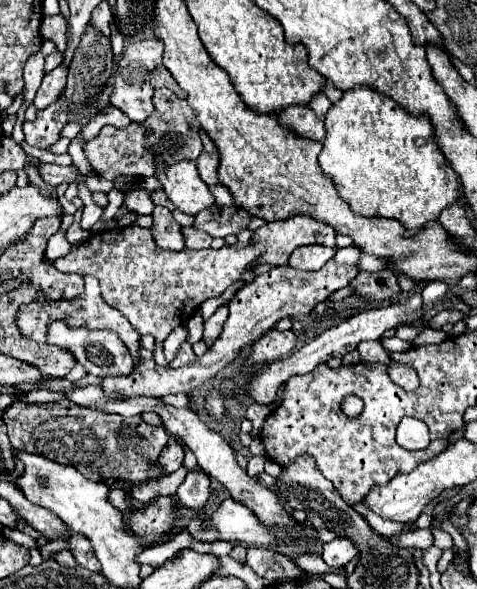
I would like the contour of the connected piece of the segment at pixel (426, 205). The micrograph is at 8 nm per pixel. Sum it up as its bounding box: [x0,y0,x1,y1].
[319,89,461,237]

